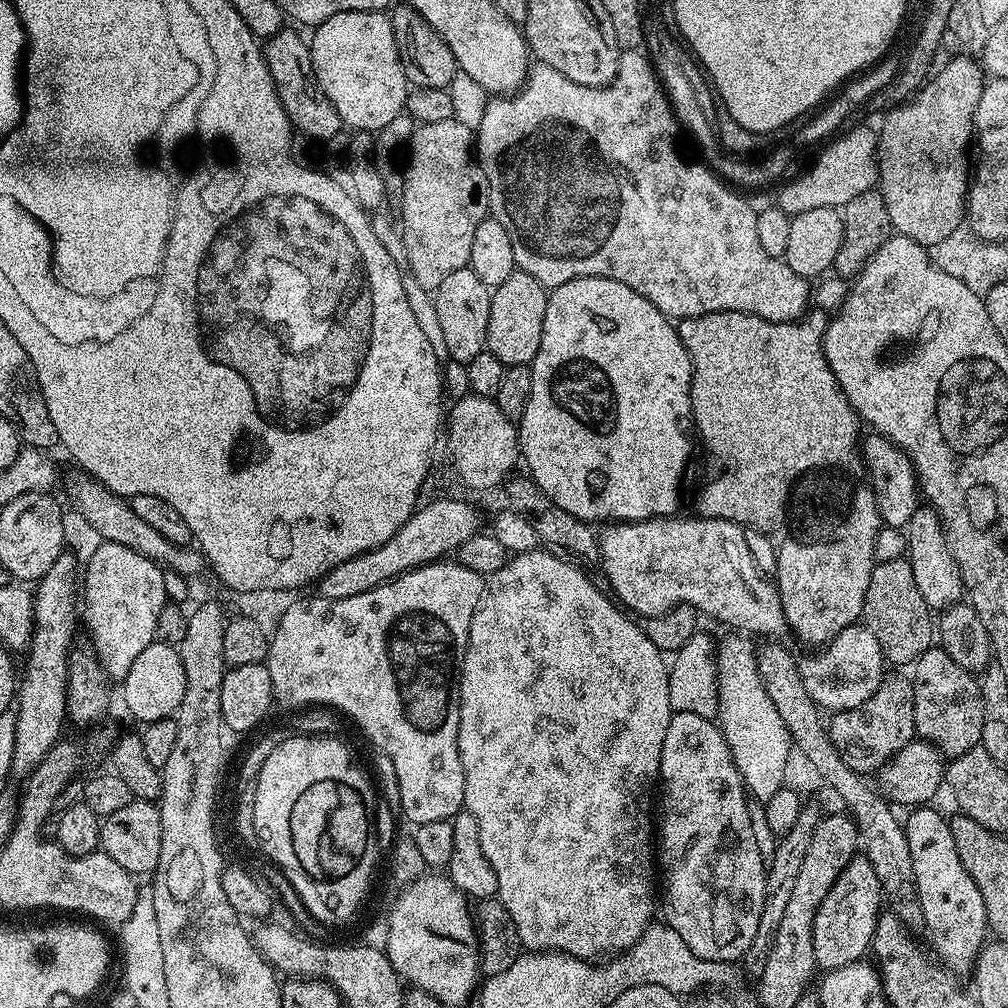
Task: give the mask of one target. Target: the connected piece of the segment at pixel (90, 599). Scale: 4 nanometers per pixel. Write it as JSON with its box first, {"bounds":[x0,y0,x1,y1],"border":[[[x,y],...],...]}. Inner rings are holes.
{"bounds":[82,542,168,682],"border":[[[107,542],[97,545],[88,569],[82,572],[82,624],[92,635],[91,647],[109,681],[123,682],[138,654],[156,640],[158,614],[162,614],[168,596],[161,565],[130,550],[130,546]]]}

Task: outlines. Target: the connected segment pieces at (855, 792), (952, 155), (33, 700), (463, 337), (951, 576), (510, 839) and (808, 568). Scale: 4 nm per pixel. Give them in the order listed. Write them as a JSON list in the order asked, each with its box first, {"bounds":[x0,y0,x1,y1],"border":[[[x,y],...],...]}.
[{"bounds":[756,642,925,934],"border":[[[764,642],[756,648],[756,661],[758,662],[758,674],[762,678],[762,684],[766,686],[766,694],[770,694],[770,702],[774,702],[774,710],[778,710],[782,722],[786,722],[788,733],[792,735],[793,745],[801,752],[806,759],[812,763],[812,768],[840,795],[840,800],[845,804],[847,811],[850,813],[853,822],[856,824],[856,834],[859,843],[862,845],[862,852],[870,866],[874,868],[874,874],[878,876],[878,882],[881,884],[883,899],[886,901],[887,907],[890,906],[891,915],[896,916],[904,925],[908,927],[908,931],[913,934],[920,934],[925,931],[924,919],[922,918],[922,906],[918,898],[918,886],[914,882],[914,861],[910,859],[910,846],[906,842],[906,834],[901,817],[896,817],[893,805],[880,795],[879,791],[871,783],[867,784],[865,777],[858,773],[847,764],[842,757],[840,751],[834,746],[834,742],[830,742],[828,730],[826,727],[825,717],[822,715],[821,709],[817,708],[816,703],[810,698],[810,694],[806,694],[806,686],[802,682],[802,674],[800,673],[800,665],[796,658],[792,658],[791,654],[783,648],[780,642]]]},{"bounds":[878,56,986,246],"border":[[[956,56],[944,69],[937,71],[928,83],[905,104],[883,113],[878,127],[878,190],[886,202],[893,229],[899,235],[929,246],[962,228],[966,220],[966,197],[970,183],[968,139],[974,136],[973,116],[986,83],[981,65],[964,56]]]},{"bounds":[11,550,78,778],"border":[[[65,550],[60,553],[60,557],[54,562],[54,566],[50,566],[50,570],[46,570],[46,574],[38,581],[34,588],[34,595],[32,597],[32,605],[34,606],[34,618],[32,619],[32,639],[28,642],[26,649],[26,657],[28,661],[25,662],[24,668],[22,664],[22,675],[18,680],[18,695],[14,701],[14,713],[16,712],[16,729],[11,729],[11,736],[14,738],[14,762],[12,763],[11,775],[13,777],[20,776],[19,778],[26,778],[38,766],[38,762],[42,762],[42,758],[46,758],[48,751],[54,745],[60,743],[64,724],[68,720],[67,712],[67,698],[68,698],[68,653],[74,647],[72,635],[76,632],[76,624],[78,628],[78,568],[76,572],[76,556],[71,550]]]},{"bounds":[434,267,492,366],"border":[[[466,267],[466,268],[463,268],[462,270],[454,270],[454,274],[446,274],[446,278],[442,278],[440,287],[435,289],[434,296],[436,296],[436,324],[438,327],[440,327],[440,340],[441,341],[439,340],[439,343],[442,345],[442,348],[443,348],[442,343],[444,343],[444,348],[446,351],[448,351],[448,354],[446,354],[448,360],[456,360],[459,364],[467,366],[467,364],[470,362],[470,358],[478,358],[478,354],[482,351],[485,351],[485,349],[487,349],[488,327],[490,326],[490,302],[492,301],[492,293],[491,293],[490,289],[488,289],[487,286],[483,282],[480,281],[480,279],[478,278],[478,274],[474,274],[474,270],[472,268]]]},{"bounds":[906,506,966,610],"border":[[[930,506],[917,507],[906,525],[906,535],[906,558],[914,570],[914,583],[918,585],[918,591],[922,598],[926,598],[926,606],[933,610],[945,610],[961,603],[966,596],[964,583],[960,577],[960,568],[950,554],[950,546],[946,546],[946,534],[940,523],[940,515]]]},{"bounds":[458,550,673,962],"border":[[[537,550],[513,555],[502,570],[487,577],[484,599],[470,622],[468,645],[458,664],[458,754],[462,758],[464,775],[464,808],[478,818],[482,851],[498,877],[496,896],[502,906],[510,910],[521,945],[533,952],[565,952],[567,956],[596,962],[625,952],[637,944],[653,923],[652,911],[658,908],[654,789],[660,778],[662,741],[666,738],[666,726],[670,726],[673,709],[665,653],[660,652],[650,638],[646,638],[639,623],[623,607],[617,606],[607,595],[604,597],[584,576],[587,575],[573,564],[562,562],[562,558],[554,558],[554,554],[549,552]]]},{"bounds":[774,484,882,648],"border":[[[864,484],[851,492],[849,499],[856,504],[856,508],[852,508],[852,524],[848,524],[848,532],[840,532],[840,540],[832,540],[832,544],[820,544],[820,548],[800,548],[800,544],[788,544],[782,540],[777,547],[774,583],[780,596],[784,617],[791,633],[794,636],[796,634],[804,643],[812,645],[812,648],[827,644],[842,630],[861,619],[870,574],[873,573],[873,566],[877,561],[875,542],[882,521],[872,489]]]}]

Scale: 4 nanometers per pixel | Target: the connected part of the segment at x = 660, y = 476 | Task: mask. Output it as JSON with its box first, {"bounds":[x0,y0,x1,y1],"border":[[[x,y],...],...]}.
{"bounds":[518,276,694,522],"border":[[[601,276],[574,278],[548,292],[546,318],[542,322],[542,342],[530,367],[530,402],[526,402],[526,410],[518,421],[520,454],[523,467],[528,467],[527,475],[544,491],[546,498],[562,506],[566,514],[574,514],[574,518],[585,522],[631,522],[671,517],[677,511],[676,499],[680,496],[680,479],[684,476],[684,467],[692,456],[692,436],[694,440],[692,363],[686,346],[682,346],[677,325],[653,304],[646,302],[642,294],[630,290],[630,286],[622,286],[622,282],[614,282]]]}

